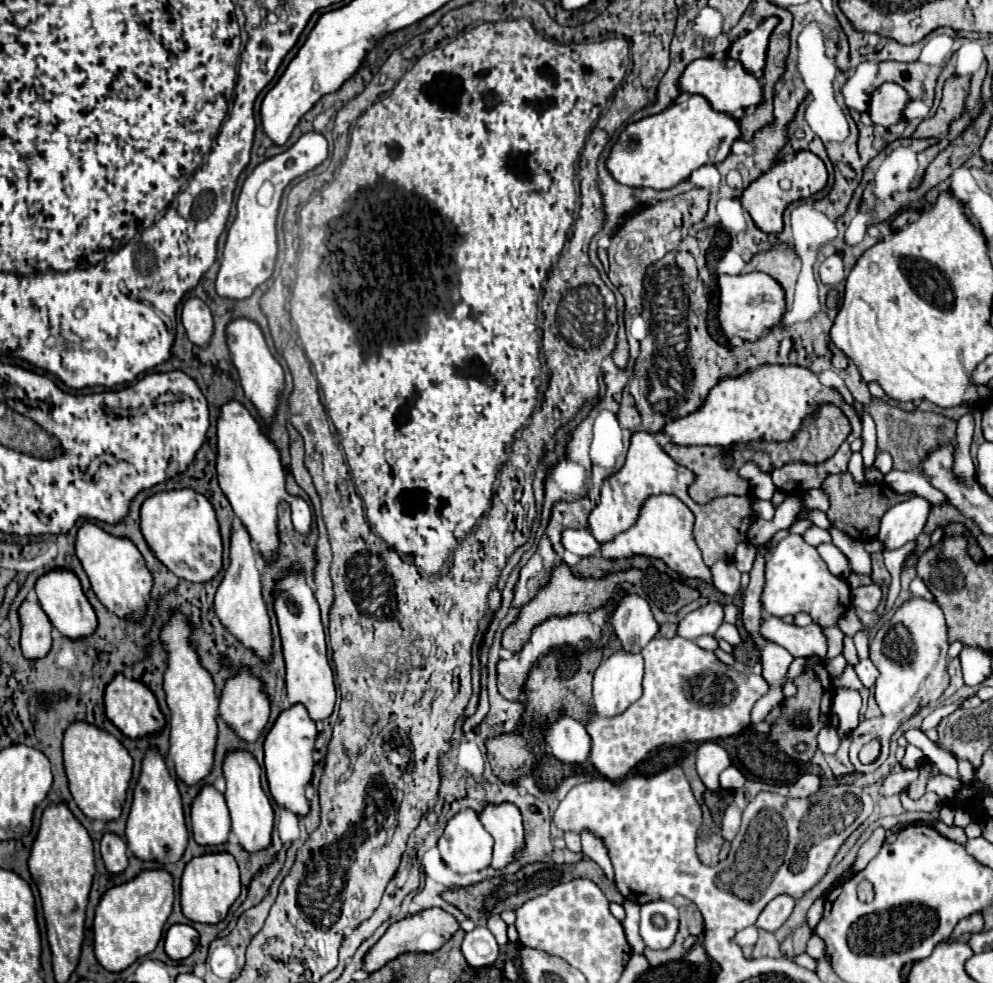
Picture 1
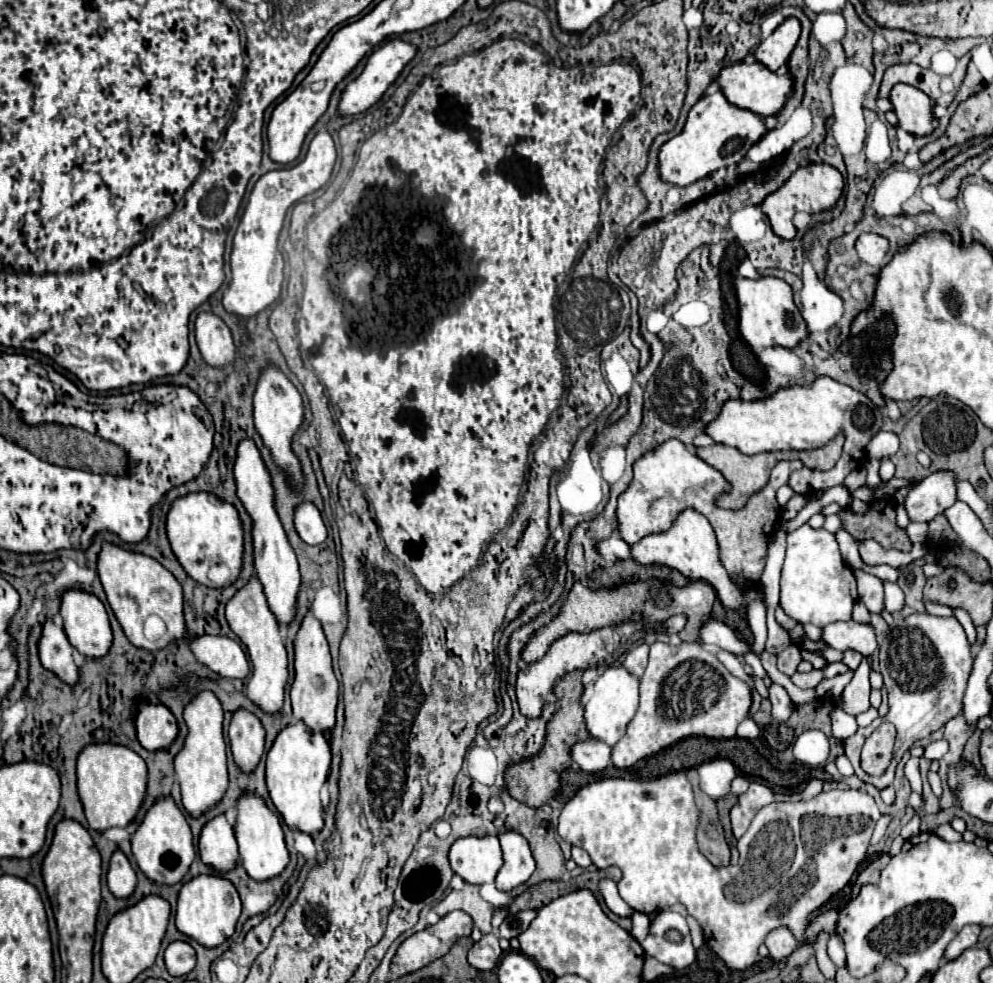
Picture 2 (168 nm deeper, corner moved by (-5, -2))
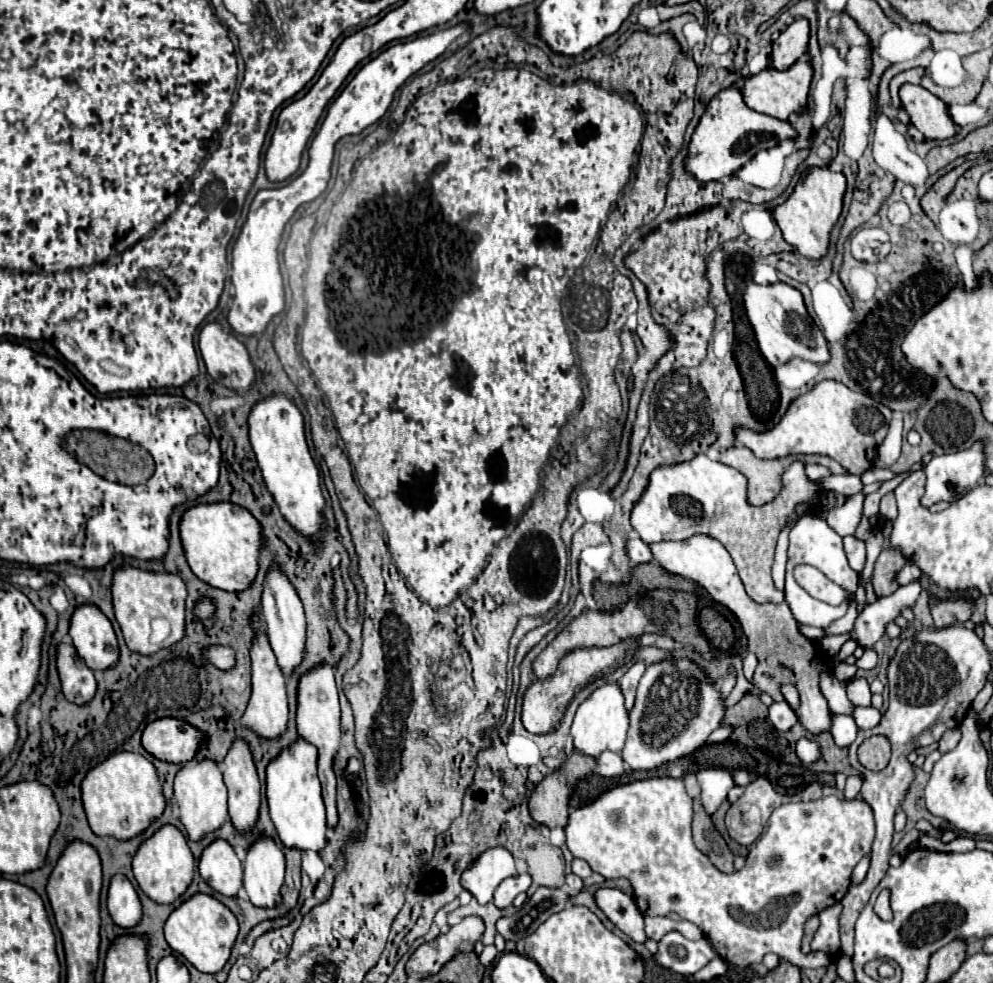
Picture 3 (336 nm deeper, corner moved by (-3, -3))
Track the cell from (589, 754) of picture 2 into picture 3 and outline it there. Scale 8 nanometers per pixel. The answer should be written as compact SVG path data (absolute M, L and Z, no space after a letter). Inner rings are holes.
M605 751L605 753L597 759L597 763L599 763L597 773L603 775L603 777L619 777L619 775L625 773L625 763L623 763L623 759L621 759L619 753Z

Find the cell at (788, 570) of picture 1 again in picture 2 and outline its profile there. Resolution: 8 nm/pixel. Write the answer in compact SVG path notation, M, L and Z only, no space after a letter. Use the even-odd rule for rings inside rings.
M803 524L801 528L787 534L787 556L781 572L781 608L787 616L791 616L797 622L811 622L815 626L825 626L831 622L849 622L851 620L851 608L857 600L857 584L853 578L851 568L843 562L837 540L831 532L819 528L813 530L811 526Z

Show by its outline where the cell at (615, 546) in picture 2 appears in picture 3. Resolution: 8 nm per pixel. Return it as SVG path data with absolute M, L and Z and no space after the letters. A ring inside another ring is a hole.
M633 531L629 535L629 543L627 543L627 553L633 565L641 565L641 563L649 563L653 559L651 549L647 543L643 543L643 539L639 539L639 535Z

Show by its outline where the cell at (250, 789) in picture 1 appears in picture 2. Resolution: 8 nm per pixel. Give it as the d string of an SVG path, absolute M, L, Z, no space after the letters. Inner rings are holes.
M241 794L237 802L237 822L235 822L235 838L239 842L239 856L253 880L269 880L281 874L289 862L289 852L285 848L283 830L277 814L273 814L267 802L259 794Z

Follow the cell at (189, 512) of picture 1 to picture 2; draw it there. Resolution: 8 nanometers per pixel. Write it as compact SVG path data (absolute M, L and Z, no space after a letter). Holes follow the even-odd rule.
M193 492L181 496L173 500L167 512L165 530L175 558L195 582L209 588L219 588L219 586L229 586L237 580L243 556L243 530L239 514L231 504L219 500L215 494L209 492ZM213 566L225 566L229 570L229 576L225 576L221 584L209 578L209 570L213 570Z

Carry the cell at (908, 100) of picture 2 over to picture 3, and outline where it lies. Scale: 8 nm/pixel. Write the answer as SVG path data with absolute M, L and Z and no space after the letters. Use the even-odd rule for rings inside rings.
M903 85L899 97L911 123L927 139L951 139L957 135L957 125L953 123L947 105L927 89L919 85Z

